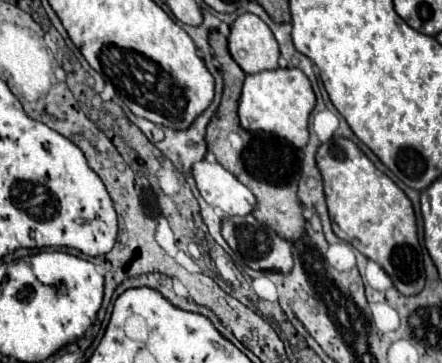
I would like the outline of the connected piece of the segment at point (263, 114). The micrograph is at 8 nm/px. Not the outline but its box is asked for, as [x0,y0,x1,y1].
[238,68,316,148]

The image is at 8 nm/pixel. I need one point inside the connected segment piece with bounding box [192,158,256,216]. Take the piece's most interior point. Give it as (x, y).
(219, 188)

